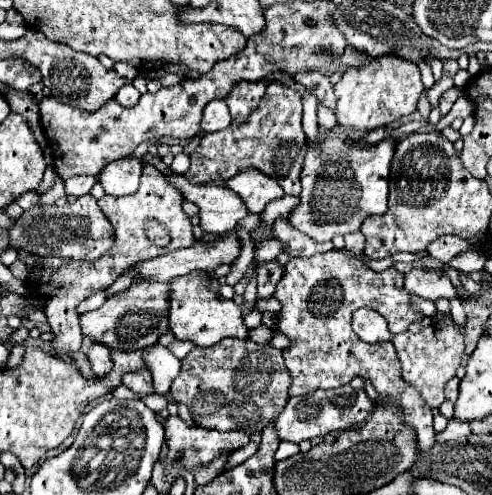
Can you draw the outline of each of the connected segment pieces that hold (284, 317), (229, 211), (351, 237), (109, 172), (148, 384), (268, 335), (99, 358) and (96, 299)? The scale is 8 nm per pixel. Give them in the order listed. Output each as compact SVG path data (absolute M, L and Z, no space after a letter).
M332 249L328 253L320 253L314 257L296 257L290 263L286 263L284 265L284 277L280 279L280 283L274 291L274 297L282 303L282 309L276 313L276 329L282 331L290 339L290 345L284 349L284 363L286 363L290 377L292 377L290 391L288 391L290 397L306 395L306 393L312 393L316 389L342 387L342 385L350 383L350 379L354 375L360 375L364 379L370 379L374 389L380 393L380 399L376 403L378 405L396 405L400 409L402 421L406 421L406 425L410 425L410 429L414 429L416 439L418 439L418 447L422 451L430 451L430 447L434 445L434 435L436 435L436 431L432 427L432 411L422 401L422 397L416 393L416 389L412 389L410 385L406 385L402 381L400 361L398 361L398 353L396 353L392 341L370 345L370 343L364 343L362 339L358 339L358 335L352 331L352 315L358 307L376 309L388 321L388 329L392 335L406 331L410 323L422 319L422 313L414 311L410 305L410 293L404 289L404 275L402 273L398 273L392 267L386 271L374 273L372 269L366 267L366 263L362 263L358 259L348 261L342 251Z
M172 175L170 183L176 183L176 189L184 195L184 199L192 201L200 209L200 229L204 233L224 235L232 231L248 209L242 199L228 187L218 185L192 185L184 179L184 175Z
M358 231L358 233L344 235L344 239L346 239L346 249L350 249L352 253L356 253L360 257L362 249L364 249L364 235Z
M122 157L100 173L98 181L102 183L106 195L122 197L138 191L140 185L140 173L142 173L142 159L136 157Z
M140 371L140 373L124 373L122 375L122 383L133 391L138 397L146 397L154 393L154 385L152 385L152 375L150 371Z
M260 325L260 327L256 327L256 329L250 329L250 339L252 341L256 341L256 343L270 343L270 339L272 339L272 329L268 329L266 325Z
M92 341L90 349L88 349L88 361L92 365L92 371L96 375L106 375L112 369L112 361L110 361L110 349L104 347L98 341Z
M100 289L98 293L86 297L80 305L78 305L78 313L86 313L86 311L94 311L98 307L102 307L102 303L108 299L108 291L106 289Z

